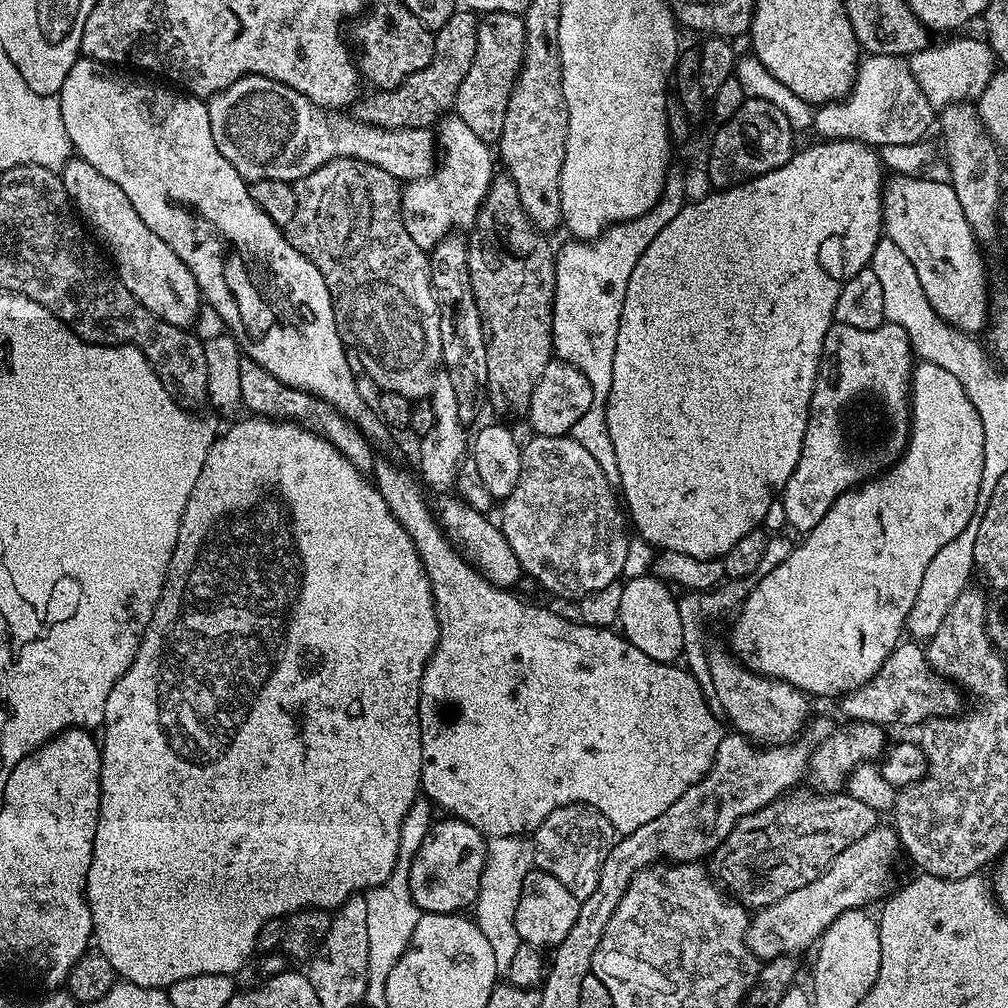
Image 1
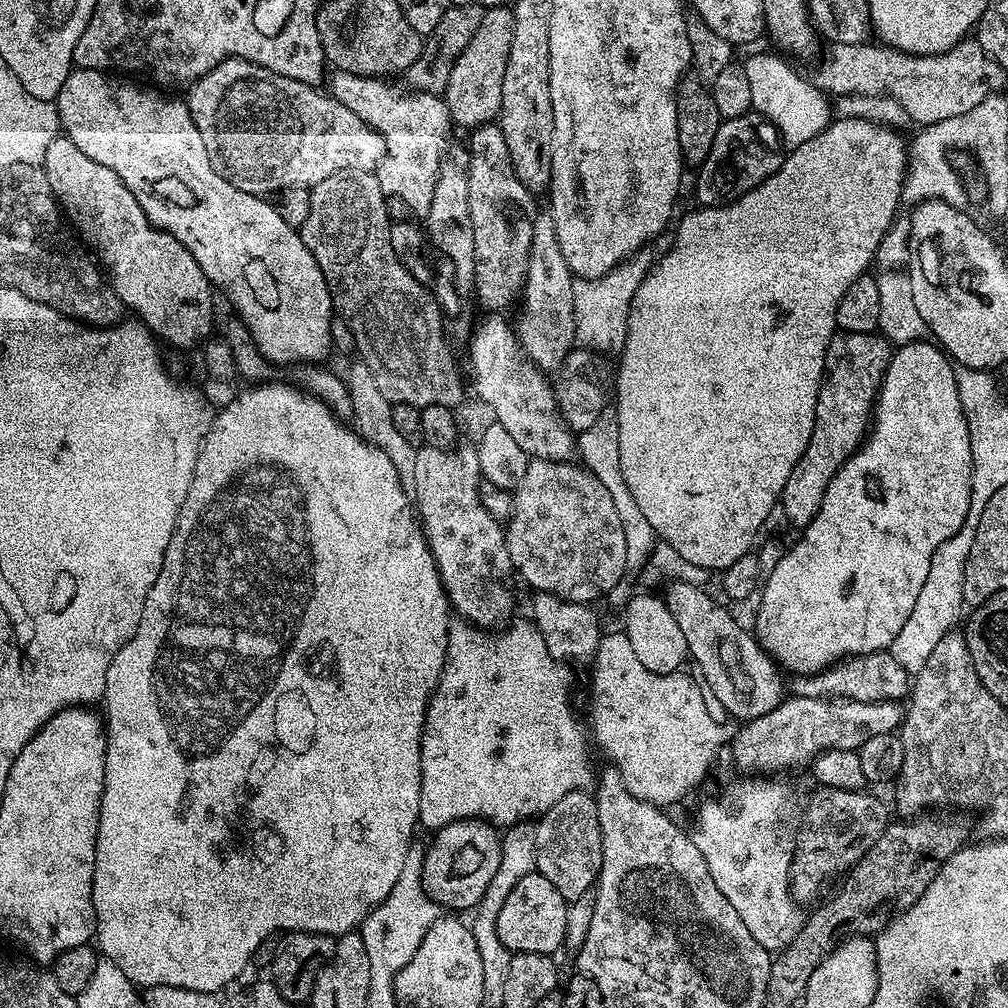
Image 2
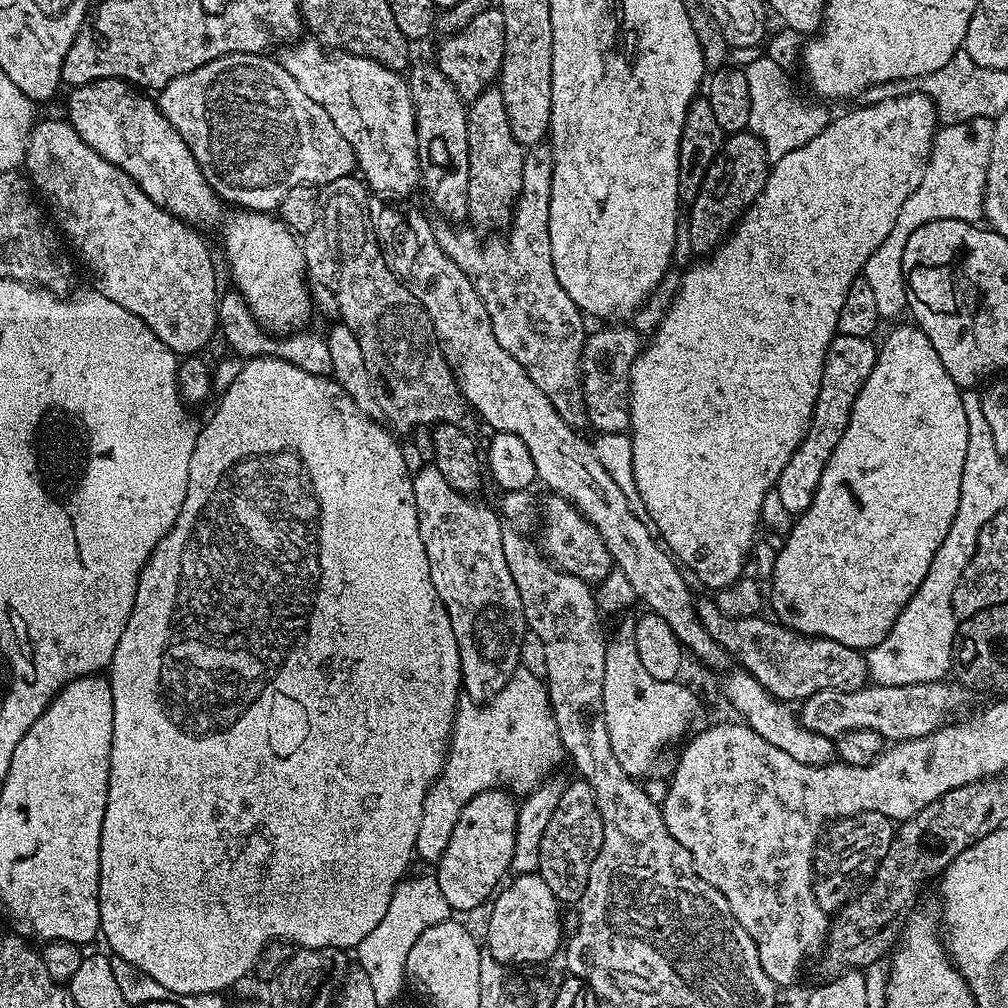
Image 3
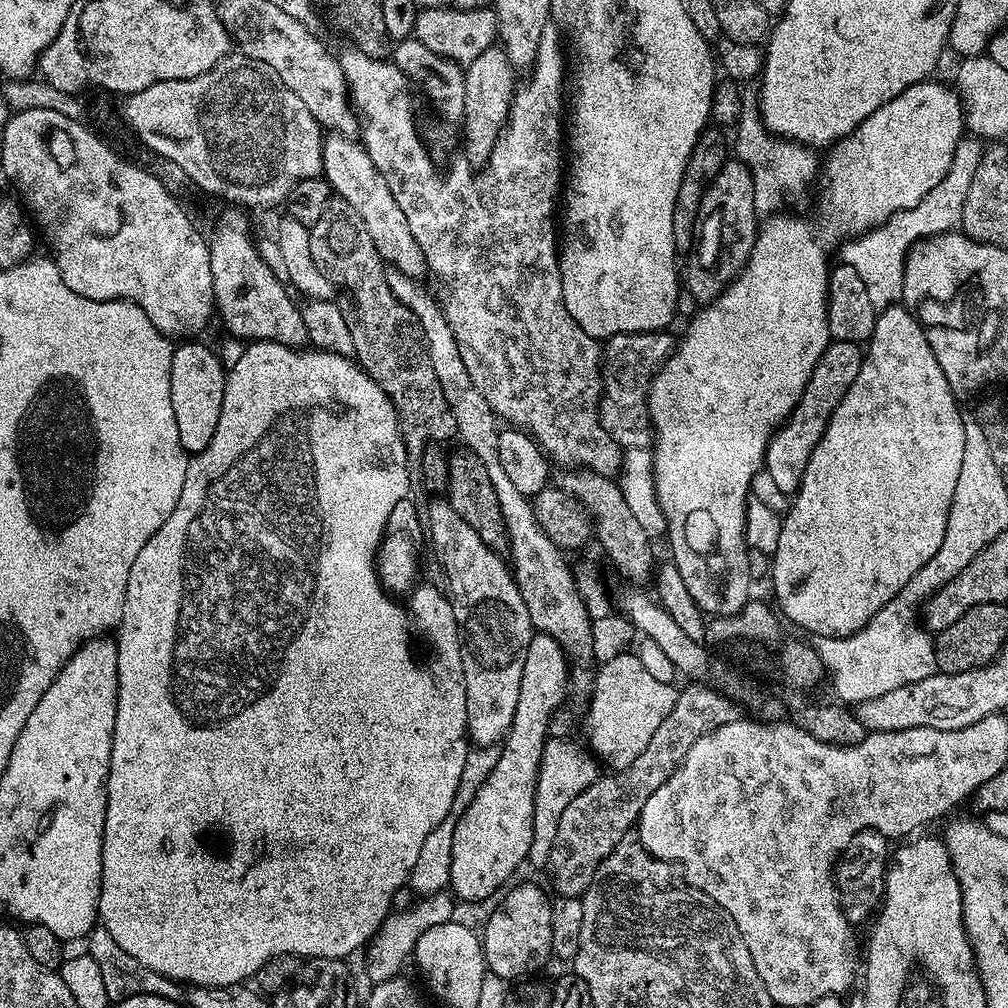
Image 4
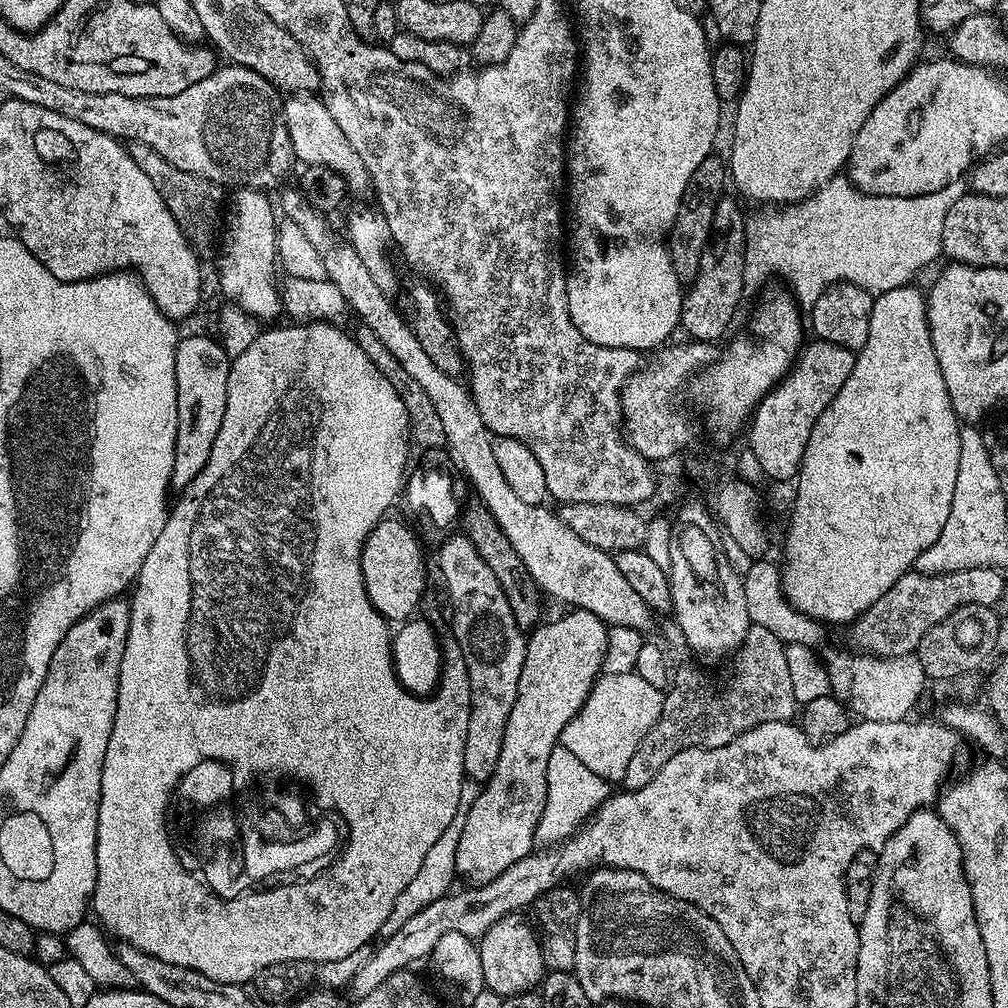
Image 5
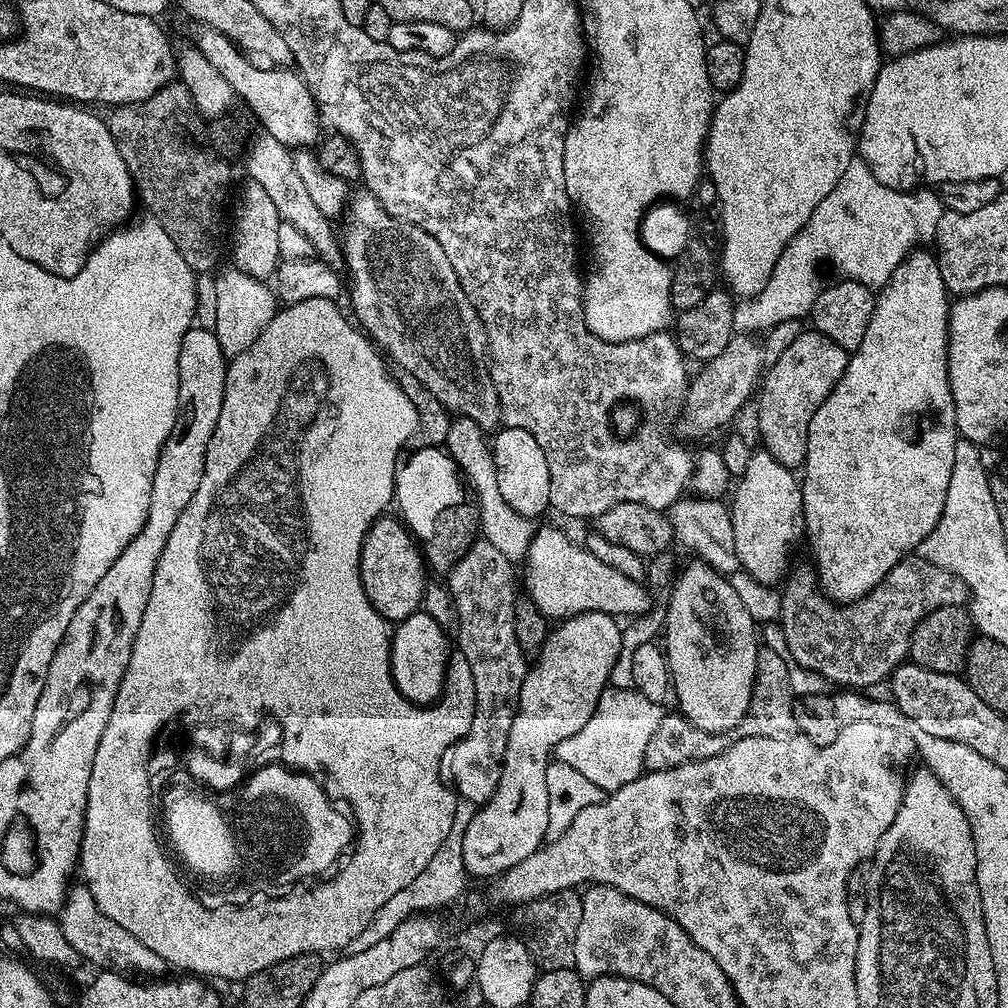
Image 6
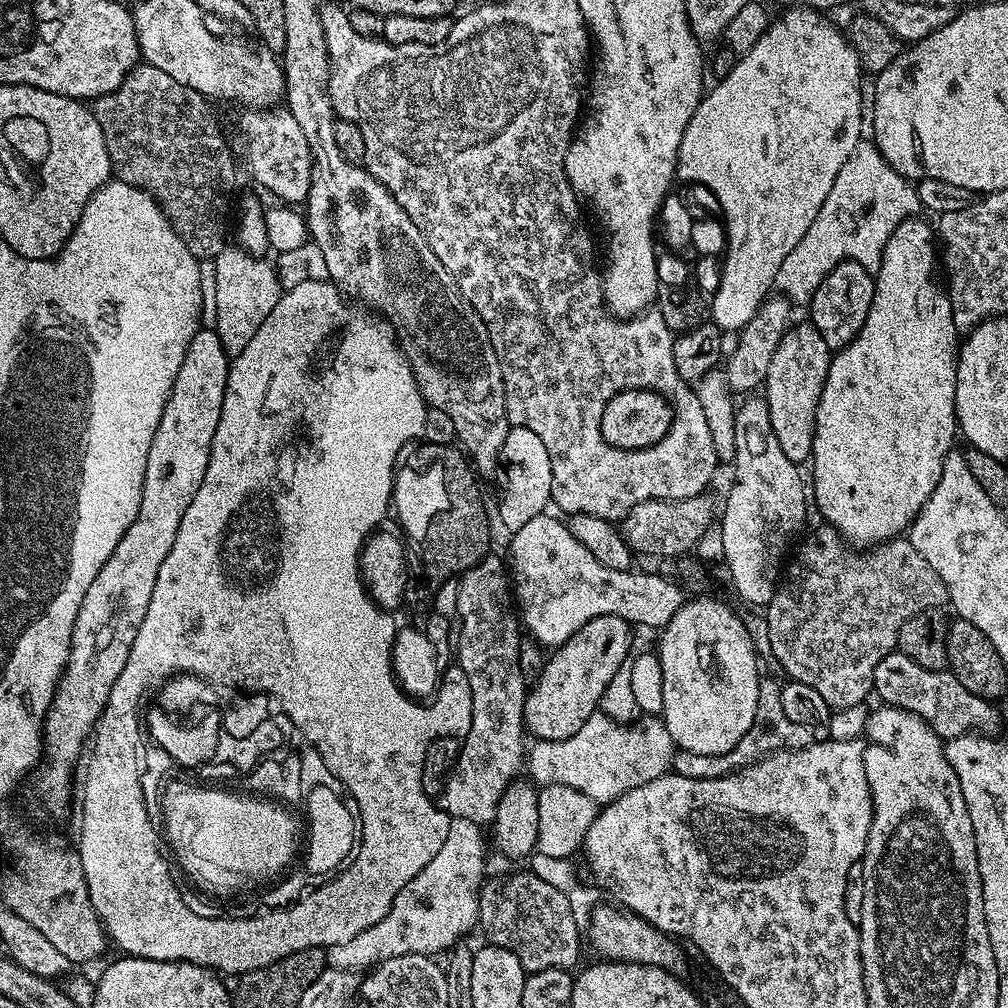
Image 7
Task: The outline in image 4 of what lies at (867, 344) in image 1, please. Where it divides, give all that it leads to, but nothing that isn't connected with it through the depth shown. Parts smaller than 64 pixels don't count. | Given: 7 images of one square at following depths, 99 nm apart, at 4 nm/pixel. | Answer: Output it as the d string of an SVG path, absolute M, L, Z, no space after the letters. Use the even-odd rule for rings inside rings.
M832 340L822 358L818 358L818 366L814 366L814 374L810 374L810 382L802 394L800 404L794 406L788 419L772 433L772 440L764 455L763 471L770 474L778 490L795 494L800 488L806 462L810 462L810 454L814 454L814 446L818 446L838 402L842 402L846 390L854 386L854 378L858 378L858 370L863 361L861 345L841 340Z

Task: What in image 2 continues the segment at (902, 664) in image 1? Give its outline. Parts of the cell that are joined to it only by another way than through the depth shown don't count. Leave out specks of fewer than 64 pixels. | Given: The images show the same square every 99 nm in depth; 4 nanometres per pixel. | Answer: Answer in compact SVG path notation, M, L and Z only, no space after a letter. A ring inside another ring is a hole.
M891 651L871 652L865 656L849 656L836 661L811 676L796 676L795 695L823 700L853 700L854 702L903 701L910 692L910 676L892 657Z

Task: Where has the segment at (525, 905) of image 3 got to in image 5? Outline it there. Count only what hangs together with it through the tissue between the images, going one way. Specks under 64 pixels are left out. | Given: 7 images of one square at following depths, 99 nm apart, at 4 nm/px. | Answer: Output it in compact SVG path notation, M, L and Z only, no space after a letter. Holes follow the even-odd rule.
M520 914L503 916L478 940L485 989L498 994L501 998L533 991L546 975L535 927L529 921L527 924L523 918L524 916Z

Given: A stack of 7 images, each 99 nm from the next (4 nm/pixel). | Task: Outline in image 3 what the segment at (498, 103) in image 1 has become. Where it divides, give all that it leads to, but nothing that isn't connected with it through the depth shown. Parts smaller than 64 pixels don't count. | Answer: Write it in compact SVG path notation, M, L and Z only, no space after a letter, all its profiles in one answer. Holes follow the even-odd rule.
M489 6L477 14L462 30L445 35L436 52L434 63L437 68L450 78L454 90L458 90L461 100L471 102L478 98L487 88L497 83L502 58L506 50L506 18L498 6Z

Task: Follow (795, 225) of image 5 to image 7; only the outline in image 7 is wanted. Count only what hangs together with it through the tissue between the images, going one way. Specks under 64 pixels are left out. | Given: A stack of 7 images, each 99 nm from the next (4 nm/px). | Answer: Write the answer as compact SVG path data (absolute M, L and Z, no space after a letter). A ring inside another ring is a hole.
M862 138L850 158L846 158L842 170L838 170L838 178L834 178L834 186L830 186L818 218L810 222L810 230L806 230L802 242L786 254L786 262L782 262L780 275L776 277L775 291L793 305L807 305L814 290L822 286L822 278L843 260L853 260L869 270L879 268L890 234L902 221L913 219L920 211L913 181L894 171L871 139Z

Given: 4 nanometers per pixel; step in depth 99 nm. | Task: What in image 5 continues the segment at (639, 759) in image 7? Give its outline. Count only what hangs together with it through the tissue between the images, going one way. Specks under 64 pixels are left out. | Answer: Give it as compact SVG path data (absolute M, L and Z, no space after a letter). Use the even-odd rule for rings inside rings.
M635 670L626 674L599 675L592 685L592 693L586 698L582 710L566 726L562 737L562 747L575 754L588 769L594 770L609 782L623 781L626 774L626 766L630 766L630 758L634 758L634 750L638 750L638 742L646 738L648 731L654 726L658 714L664 709L664 692L661 689L650 686L646 678L642 678Z

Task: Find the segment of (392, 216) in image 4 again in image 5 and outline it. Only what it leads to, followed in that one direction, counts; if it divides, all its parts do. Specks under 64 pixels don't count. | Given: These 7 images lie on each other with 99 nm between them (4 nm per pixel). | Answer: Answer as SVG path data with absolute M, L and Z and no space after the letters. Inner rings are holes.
M312 94L289 95L283 101L282 115L286 130L290 134L293 155L299 163L301 160L301 165L313 164L334 170L347 184L349 193L369 191L366 166L362 166L362 158L358 158L354 146L350 146L346 134L342 134L342 129L338 126L338 122L334 122L330 110L326 110L323 99Z

